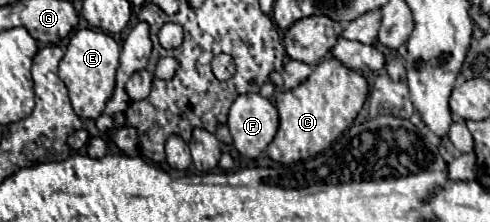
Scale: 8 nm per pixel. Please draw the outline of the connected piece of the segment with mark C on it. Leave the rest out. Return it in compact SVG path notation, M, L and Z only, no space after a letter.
M325 58L297 88L275 94L279 128L267 148L269 158L281 164L293 164L327 150L335 138L353 124L355 116L367 100L367 94L369 86L361 74L343 66L337 58Z

